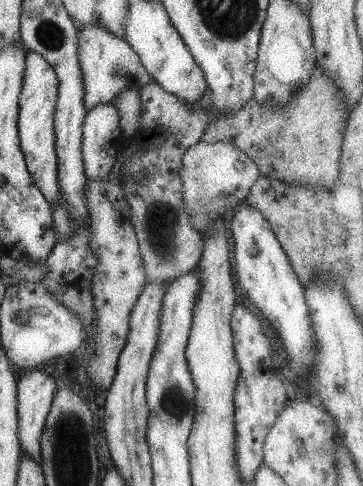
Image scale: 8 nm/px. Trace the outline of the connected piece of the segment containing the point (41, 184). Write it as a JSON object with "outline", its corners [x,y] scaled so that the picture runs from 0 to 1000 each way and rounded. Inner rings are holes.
{"outline":[[[74,107],[66,163],[50,210],[44,265],[52,302],[88,374],[107,389],[138,430],[157,426],[165,409],[157,381],[157,315],[152,315],[152,274],[146,237],[160,191],[160,165],[124,121],[94,107]]]}

